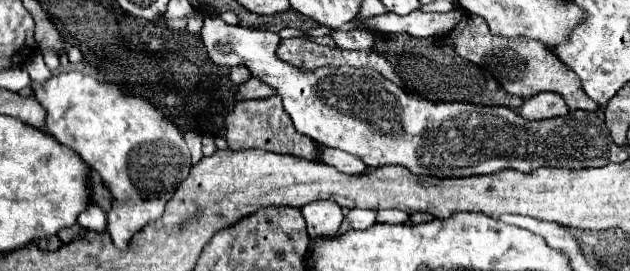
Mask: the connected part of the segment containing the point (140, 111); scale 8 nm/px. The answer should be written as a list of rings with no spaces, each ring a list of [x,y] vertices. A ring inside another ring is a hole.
[[[62,72],[54,74],[46,82],[32,82],[32,96],[48,110],[46,130],[64,146],[72,148],[82,156],[82,160],[100,174],[108,190],[112,192],[114,204],[108,212],[108,234],[116,248],[130,248],[130,240],[138,234],[150,220],[162,216],[166,202],[174,196],[180,182],[190,172],[190,150],[184,142],[182,130],[170,122],[170,118],[156,108],[150,100],[136,96],[132,92],[124,92],[120,84],[96,80],[82,72]]]

